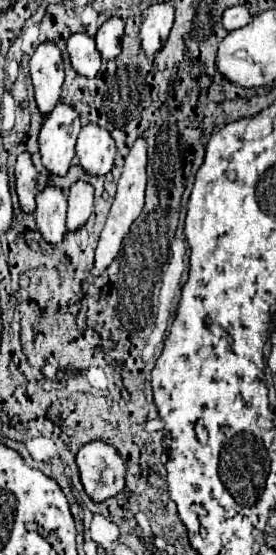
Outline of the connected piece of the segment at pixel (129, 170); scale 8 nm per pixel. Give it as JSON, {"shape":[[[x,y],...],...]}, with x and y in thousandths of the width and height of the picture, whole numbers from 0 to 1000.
{"shape":[[[504,247],[489,254],[489,261],[475,265],[460,286],[453,286],[446,315],[438,315],[438,323],[424,330],[424,351],[417,351],[417,362],[409,362],[409,373],[402,373],[388,405],[380,405],[380,413],[366,420],[351,452],[344,452],[344,477],[337,477],[337,492],[344,495],[373,492],[395,481],[395,474],[424,463],[424,456],[438,449],[446,427],[460,423],[475,402],[504,391],[504,384],[518,377],[518,351],[525,351],[525,330],[533,330],[533,294],[540,294],[540,283],[533,283],[533,254],[525,254],[525,247]]]}

